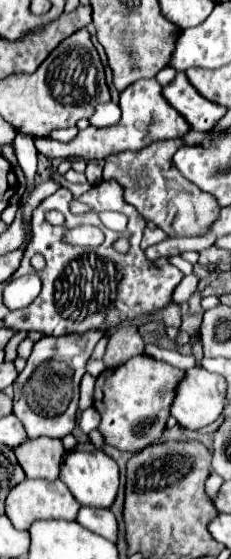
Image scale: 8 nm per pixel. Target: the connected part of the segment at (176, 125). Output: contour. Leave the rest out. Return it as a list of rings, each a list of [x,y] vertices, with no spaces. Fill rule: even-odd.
[[[140,79],[128,85],[120,93],[120,109],[122,117],[116,125],[112,127],[86,127],[84,131],[78,131],[78,135],[70,143],[60,143],[52,141],[48,137],[34,137],[36,149],[46,155],[46,157],[56,157],[56,159],[72,159],[72,157],[82,157],[82,159],[104,159],[110,153],[118,151],[138,151],[144,149],[148,143],[162,141],[162,139],[176,139],[184,137],[190,127],[184,123],[182,115],[176,115],[168,103],[164,103],[164,97],[160,95],[162,85],[156,79]]]

